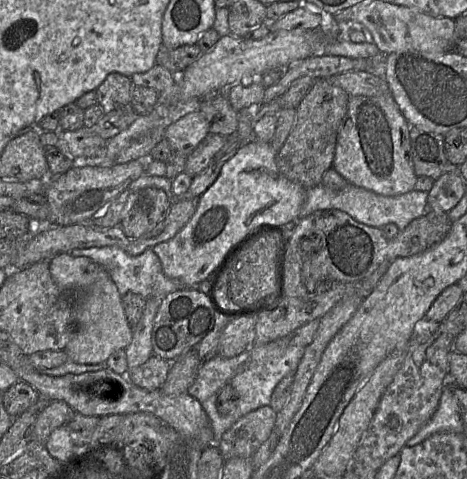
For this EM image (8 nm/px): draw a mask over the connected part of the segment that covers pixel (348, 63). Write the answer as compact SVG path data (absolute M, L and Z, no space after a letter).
M313 55L286 68L282 78L264 91L262 103L280 98L291 84L302 77L324 79L348 71L370 72L371 61L342 56Z

